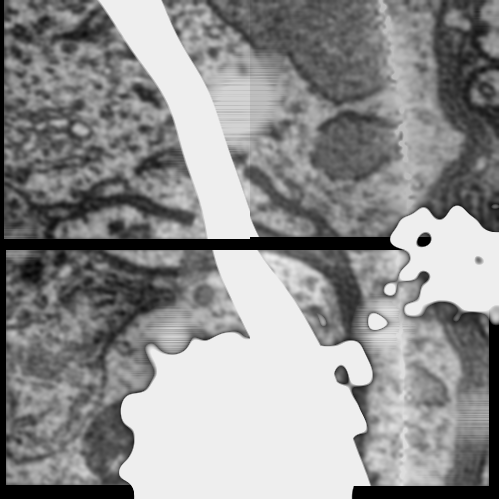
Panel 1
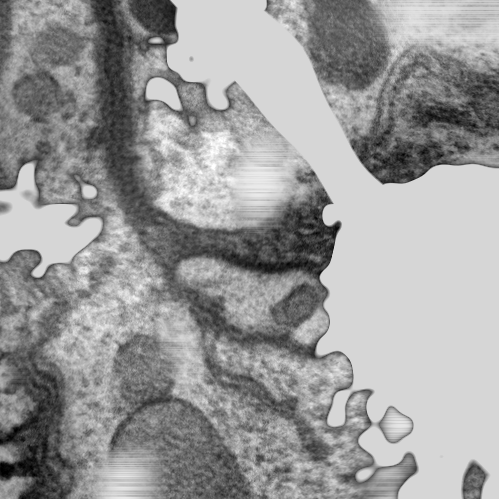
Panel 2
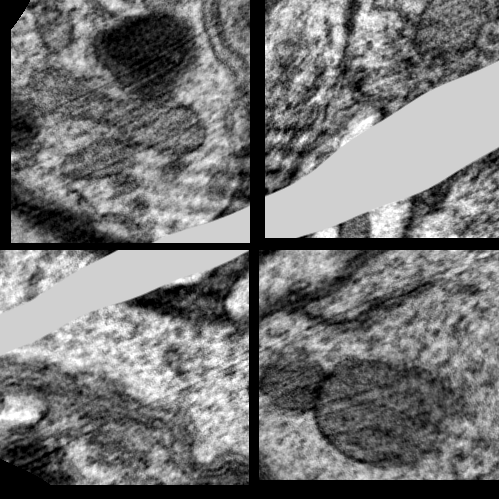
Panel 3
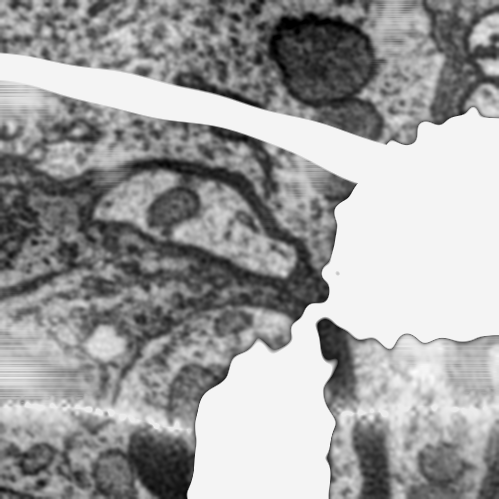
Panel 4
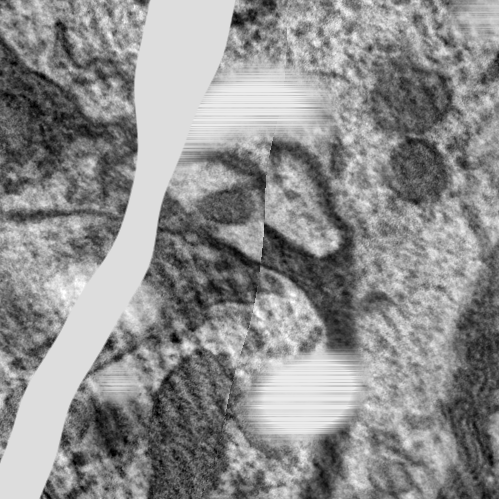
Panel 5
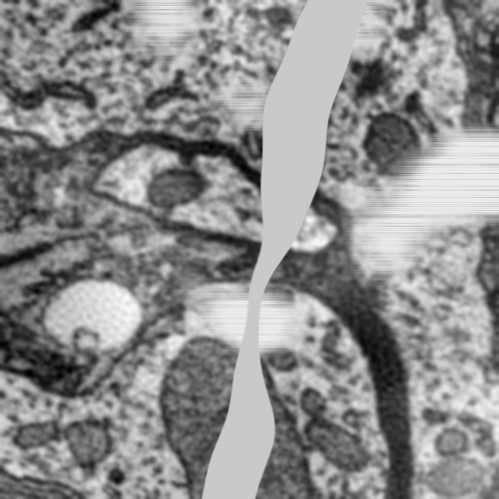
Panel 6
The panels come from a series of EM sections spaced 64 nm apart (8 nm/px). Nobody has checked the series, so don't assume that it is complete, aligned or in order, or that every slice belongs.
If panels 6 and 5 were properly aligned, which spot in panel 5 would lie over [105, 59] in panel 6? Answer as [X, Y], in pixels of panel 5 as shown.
[226, 66]

